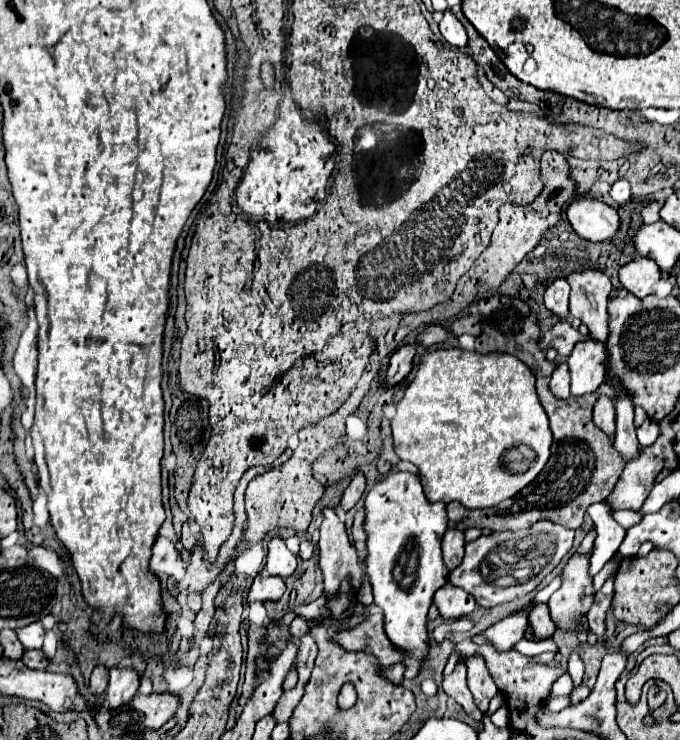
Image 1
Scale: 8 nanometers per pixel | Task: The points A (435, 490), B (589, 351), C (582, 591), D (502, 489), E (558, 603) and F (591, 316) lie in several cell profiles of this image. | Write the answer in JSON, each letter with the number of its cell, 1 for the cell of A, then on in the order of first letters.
{"A":1,"B":2,"C":3,"D":1,"E":3,"F":4}

